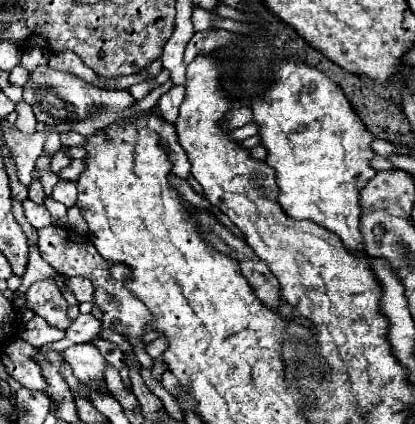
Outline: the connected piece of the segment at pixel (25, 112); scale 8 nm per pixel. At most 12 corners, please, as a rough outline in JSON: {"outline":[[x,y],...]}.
{"outline":[[26,102],[16,104],[18,130],[32,134],[36,118]]}

